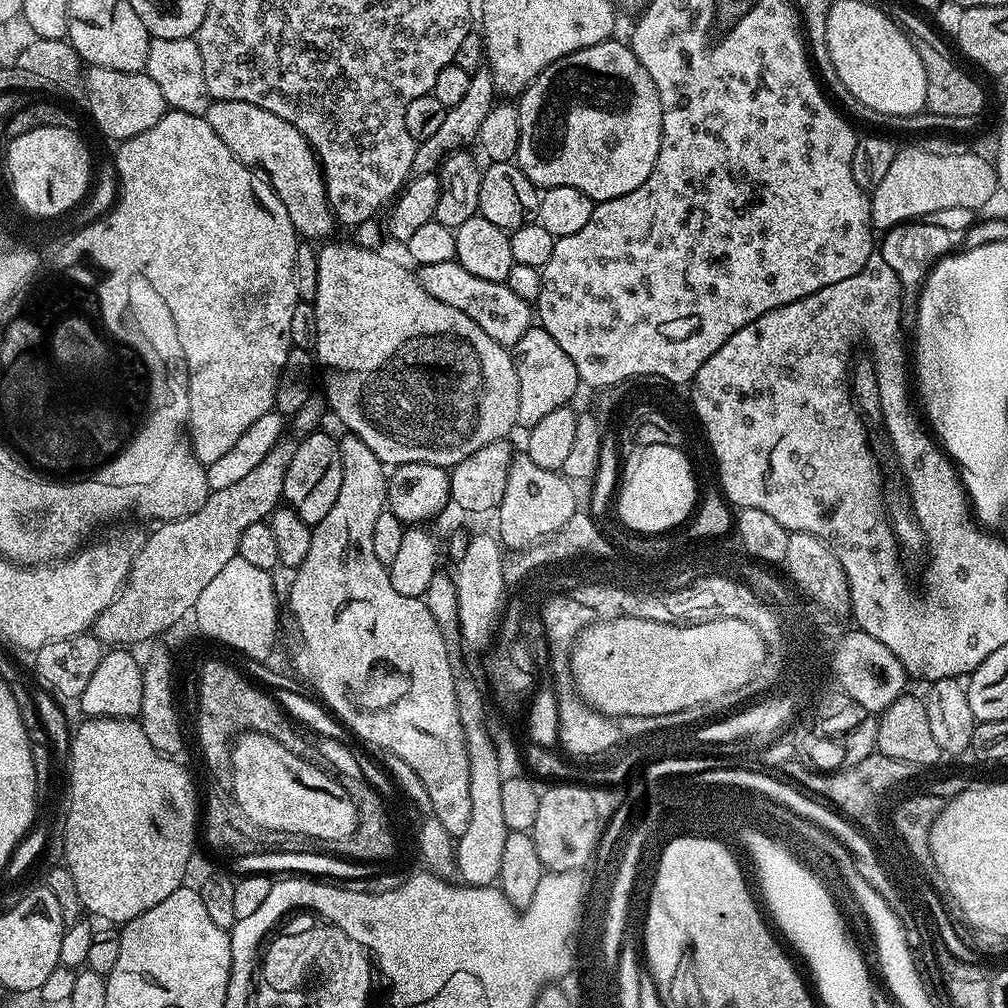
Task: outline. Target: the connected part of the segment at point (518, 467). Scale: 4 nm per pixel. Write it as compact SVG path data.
M517 451L510 462L510 474L506 474L506 494L502 494L502 502L498 509L500 521L497 522L496 528L500 531L500 534L498 533L500 544L508 550L530 548L547 540L548 537L564 527L566 522L578 511L574 491L571 490L571 486L572 480L565 475L560 472L542 470L542 466L538 466L536 462L529 458L527 451Z

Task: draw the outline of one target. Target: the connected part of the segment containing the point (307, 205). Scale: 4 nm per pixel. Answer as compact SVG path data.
M213 100L204 111L203 118L210 130L226 142L242 163L255 166L267 177L301 237L312 242L331 237L328 235L334 229L334 217L328 205L324 172L320 169L320 159L316 157L315 150L300 131L290 126L286 118L278 118L278 114L262 110L262 106L254 106L254 102Z

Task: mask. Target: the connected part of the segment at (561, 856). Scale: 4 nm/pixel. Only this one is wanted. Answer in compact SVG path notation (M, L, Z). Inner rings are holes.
M556 782L545 787L540 793L538 815L534 818L530 835L538 850L538 858L542 862L547 861L553 868L572 868L572 865L591 861L591 844L602 836L591 791L571 782Z

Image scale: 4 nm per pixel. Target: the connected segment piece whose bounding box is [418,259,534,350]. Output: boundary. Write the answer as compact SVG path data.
M457 260L450 262L437 262L434 266L419 266L418 275L422 290L430 294L433 298L438 298L438 302L446 302L446 306L454 306L454 310L462 310L466 318L478 322L494 342L511 350L526 334L526 330L533 327L534 308L523 296L519 296L506 282L498 280L487 280L478 278L478 274L470 274L466 266L462 266Z

